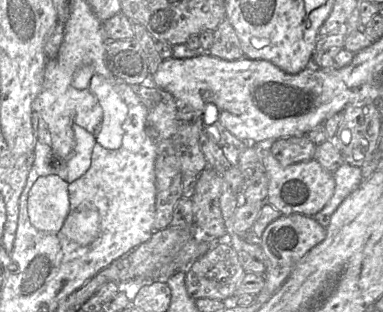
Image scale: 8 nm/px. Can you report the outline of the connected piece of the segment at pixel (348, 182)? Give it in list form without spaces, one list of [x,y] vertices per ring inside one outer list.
[[[347,163],[339,166],[333,176],[335,188],[332,197],[318,213],[312,216],[325,229],[339,205],[362,183],[361,168]]]

